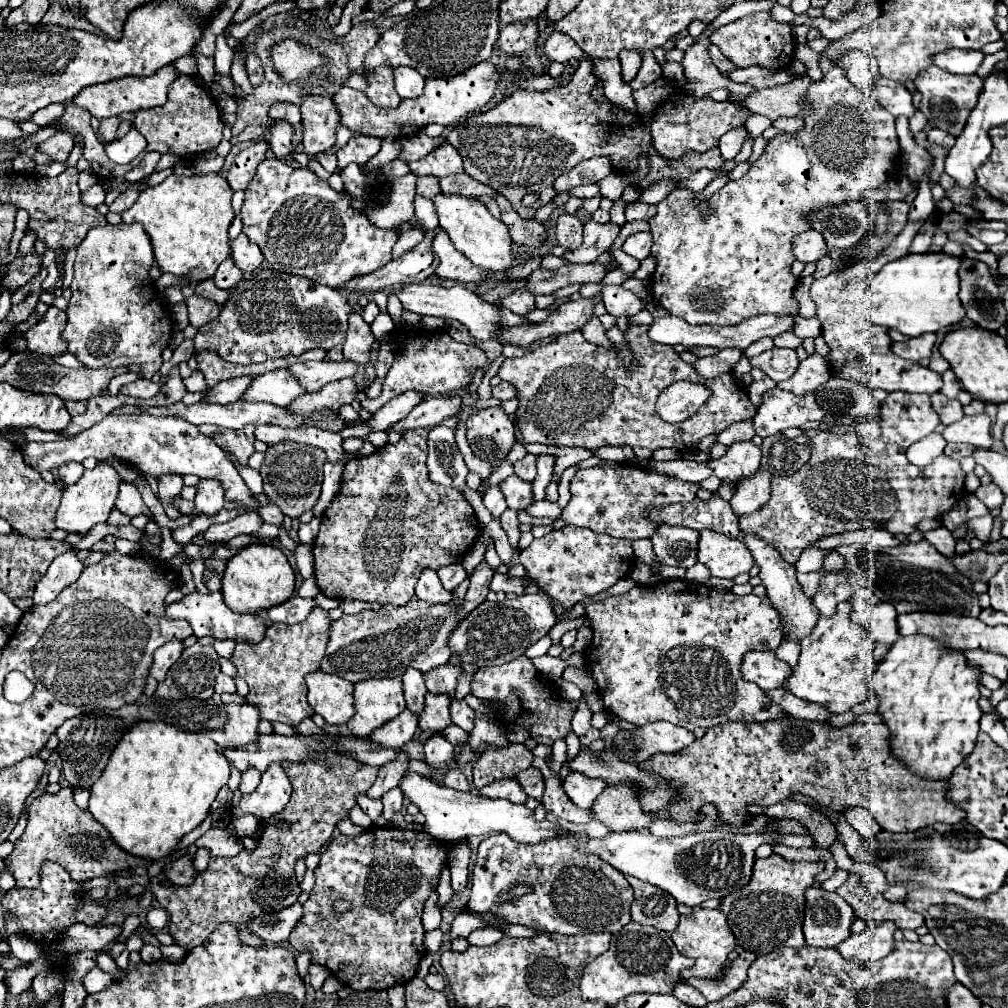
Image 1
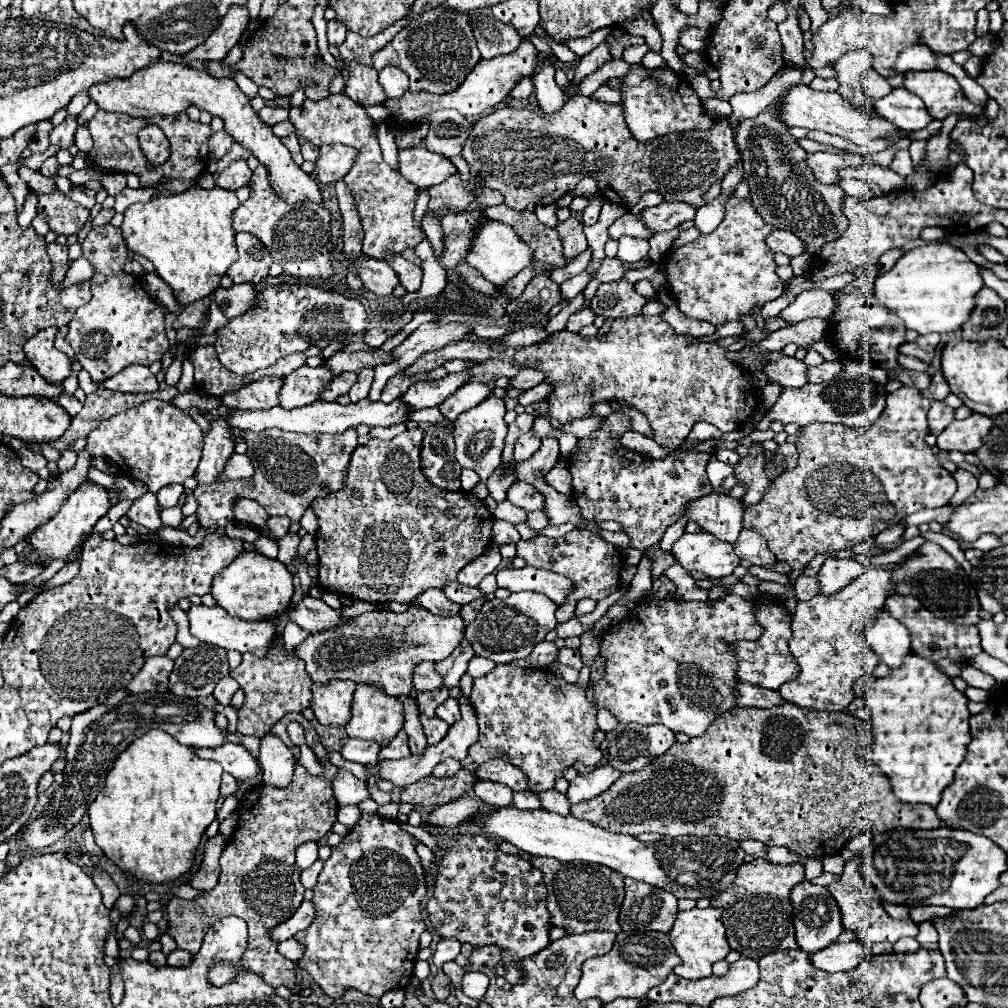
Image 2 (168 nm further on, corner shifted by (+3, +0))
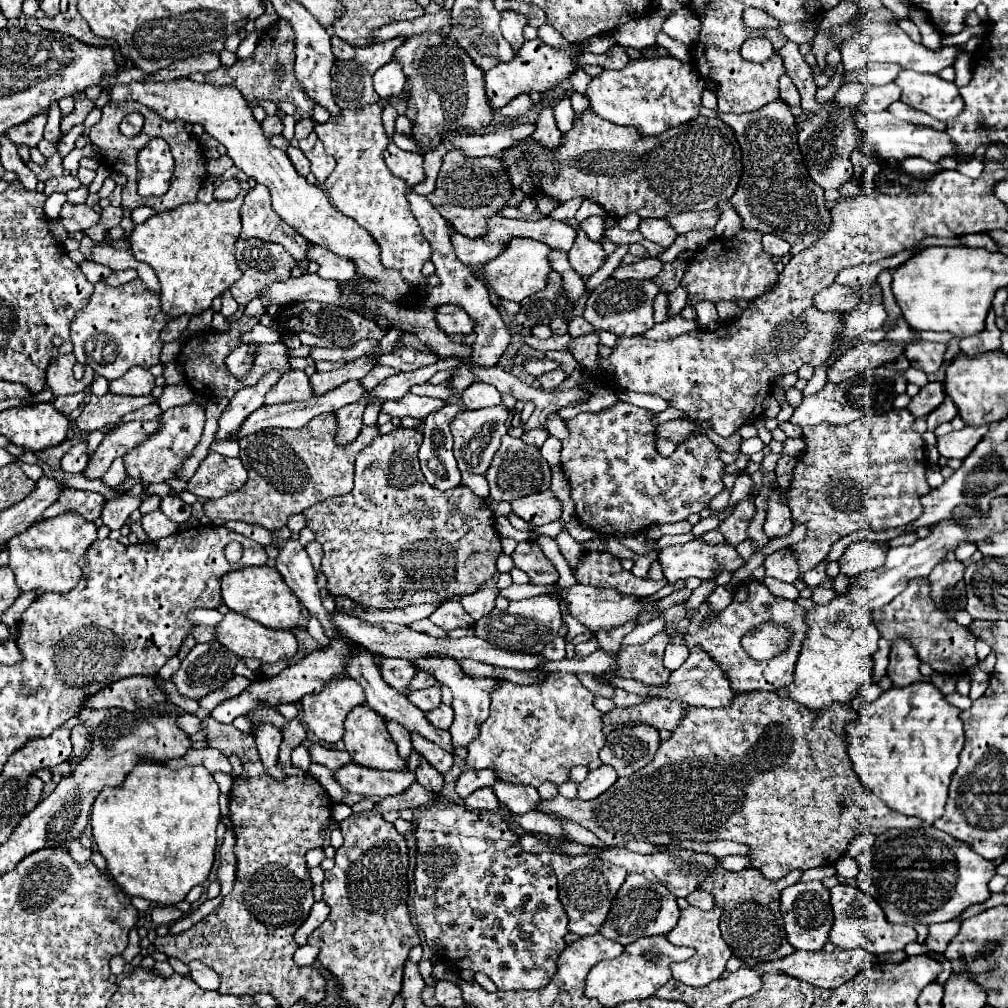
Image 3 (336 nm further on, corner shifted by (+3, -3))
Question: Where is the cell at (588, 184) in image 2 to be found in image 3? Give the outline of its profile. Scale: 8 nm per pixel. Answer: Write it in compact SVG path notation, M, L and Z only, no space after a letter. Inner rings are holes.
M574 197L574 199L570 199L570 201L560 203L560 205L556 207L556 211L552 211L552 219L560 219L560 221L564 221L564 219L572 219L574 213L576 213L576 209L580 207L582 201L584 201L582 197Z

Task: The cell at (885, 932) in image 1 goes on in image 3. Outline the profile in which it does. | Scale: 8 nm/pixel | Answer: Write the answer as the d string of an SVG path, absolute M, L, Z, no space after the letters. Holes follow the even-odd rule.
M852 949L852 951L834 951L834 953L826 953L826 951L794 951L792 955L780 959L780 961L772 961L772 963L758 963L754 965L754 969L764 975L770 971L782 971L786 975L798 977L802 981L808 981L816 987L840 987L842 983L846 983L848 979L852 979L856 973L868 969L874 965L874 957L870 953L866 953L864 949Z

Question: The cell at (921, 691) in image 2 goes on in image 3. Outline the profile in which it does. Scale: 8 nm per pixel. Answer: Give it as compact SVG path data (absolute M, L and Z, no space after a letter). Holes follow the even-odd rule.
M922 679L920 683L912 683L908 687L890 687L876 701L866 703L860 709L860 717L846 725L846 737L852 767L866 791L886 801L890 809L920 817L926 823L932 823L944 813L948 785L964 747L964 723L960 719L960 709L950 705L946 695L934 683Z

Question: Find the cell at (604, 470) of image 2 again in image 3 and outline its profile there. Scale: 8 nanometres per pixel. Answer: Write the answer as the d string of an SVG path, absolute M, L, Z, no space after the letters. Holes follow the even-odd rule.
M618 401L616 405L600 411L600 413L580 413L576 415L574 419L568 419L566 421L566 427L570 429L570 437L566 441L562 441L562 471L564 475L568 477L570 481L570 495L576 503L576 517L592 527L594 531L602 533L602 535L616 535L616 533L642 533L646 531L648 527L652 525L664 525L664 523L676 523L676 521L684 521L688 515L692 513L700 513L702 509L708 507L708 503L724 489L724 483L722 483L722 473L724 473L724 461L718 457L720 455L720 449L708 439L708 437L690 437L686 439L684 443L680 443L676 447L676 451L670 455L670 457L662 457L658 451L656 451L656 439L654 439L654 423L650 421L652 417L652 411L648 409L640 409L636 405L630 405L630 403L624 403L624 401Z

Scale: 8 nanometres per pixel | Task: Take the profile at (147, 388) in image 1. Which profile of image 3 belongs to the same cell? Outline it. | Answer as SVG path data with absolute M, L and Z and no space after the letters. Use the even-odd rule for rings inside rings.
M132 367L120 379L110 381L110 391L116 395L150 395L152 389L154 375L142 367Z

